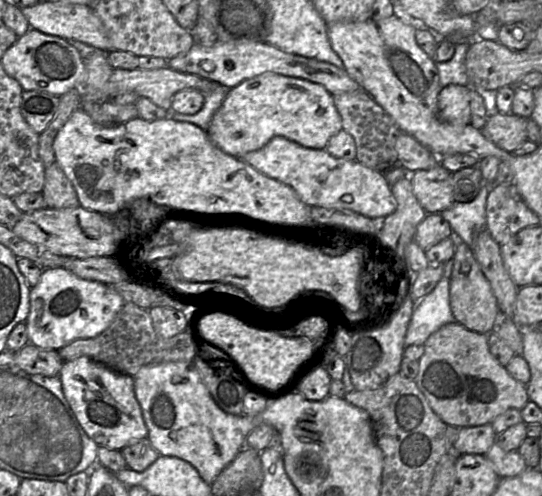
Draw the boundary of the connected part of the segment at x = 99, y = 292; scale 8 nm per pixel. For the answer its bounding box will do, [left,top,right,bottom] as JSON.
[25,268,125,351]

